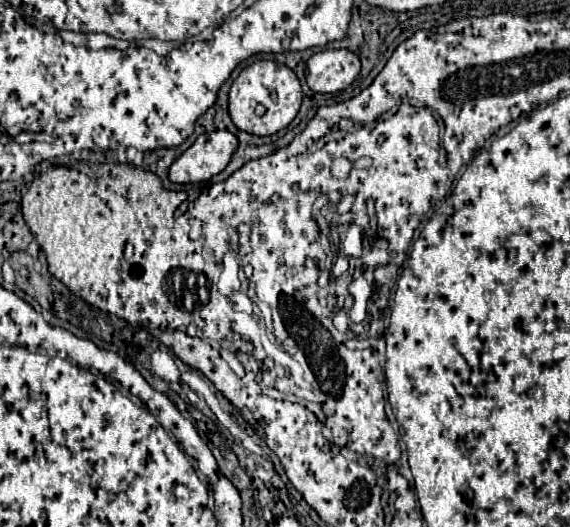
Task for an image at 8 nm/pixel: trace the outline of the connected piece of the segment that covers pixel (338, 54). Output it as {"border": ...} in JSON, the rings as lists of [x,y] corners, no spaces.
{"border":[[[325,49],[307,61],[305,79],[315,93],[335,93],[349,87],[361,71],[359,57],[349,49]]]}

